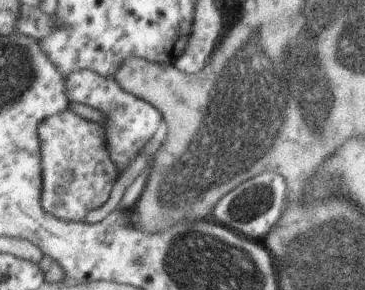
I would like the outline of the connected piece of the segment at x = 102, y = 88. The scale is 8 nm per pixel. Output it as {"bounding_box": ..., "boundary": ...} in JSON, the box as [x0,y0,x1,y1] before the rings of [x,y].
{"bounding_box":[66,69,163,170],"boundary":[[[80,69],[72,72],[66,79],[67,94],[71,103],[84,104],[105,113],[105,136],[112,161],[118,170],[128,169],[138,157],[138,153],[143,151],[163,125],[162,113],[152,107],[151,103],[122,89],[114,76],[101,76],[92,70]]]}

